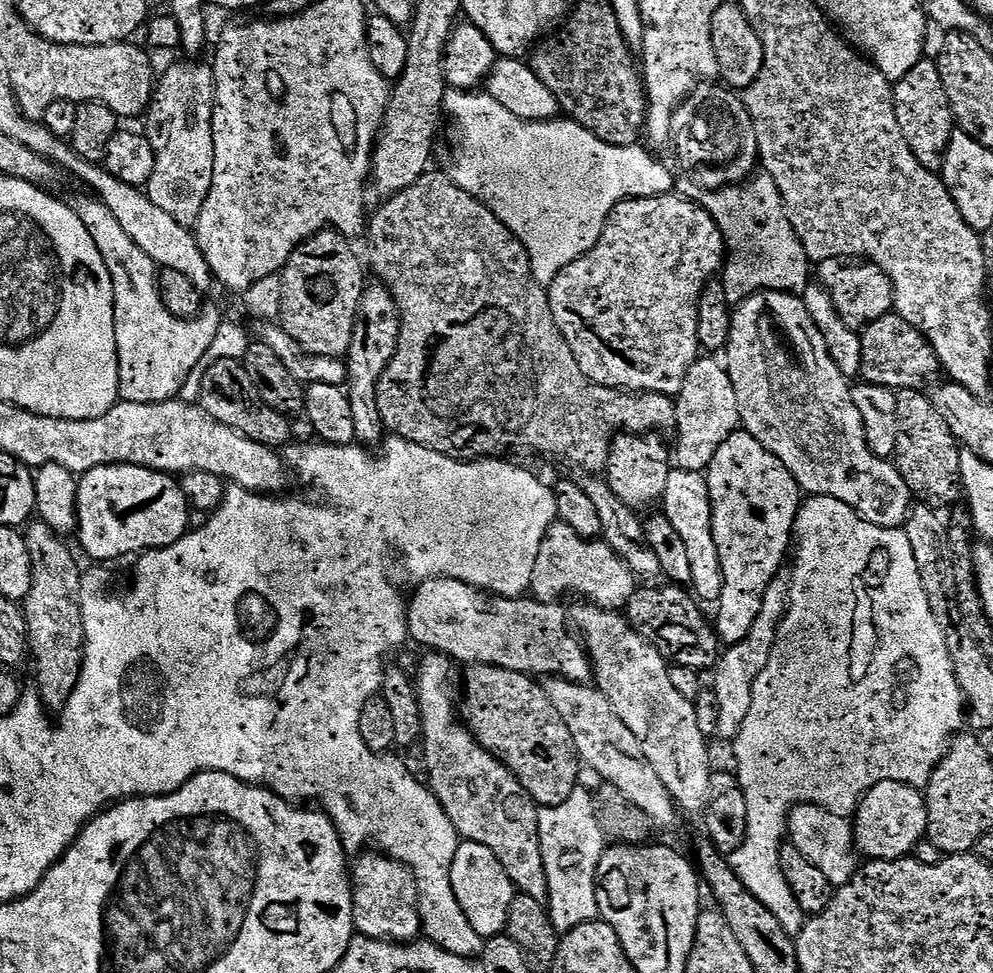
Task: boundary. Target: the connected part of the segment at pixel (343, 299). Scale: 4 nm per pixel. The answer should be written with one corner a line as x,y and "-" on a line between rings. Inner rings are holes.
335,230
313,236
297,249
284,268
282,327
309,356
344,358
352,349
360,319
366,279
349,237

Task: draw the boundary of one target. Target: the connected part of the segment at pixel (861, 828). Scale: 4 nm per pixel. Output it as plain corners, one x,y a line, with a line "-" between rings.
887,780
878,782
860,799
860,806
854,813
856,830
856,846
861,857
868,860
902,860
913,855
916,843
925,839
928,830
928,814
925,793
919,788
911,788
909,784

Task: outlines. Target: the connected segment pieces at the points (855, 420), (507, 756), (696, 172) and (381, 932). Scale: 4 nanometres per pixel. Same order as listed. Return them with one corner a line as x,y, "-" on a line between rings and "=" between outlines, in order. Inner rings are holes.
760,292
747,297
743,301
744,305
735,309
735,319
724,349
724,364
738,396
743,427
752,435
762,437
764,443
792,469
793,476
808,496
833,496
878,526
903,529
904,523
909,523
913,515
913,485
899,467
896,469
892,465
891,459
884,459
872,452
867,442
862,414
853,396
853,385
843,369
834,368
830,364
824,366
824,354
818,350
820,346
816,346
814,354
810,354
810,358
818,362
818,368
767,368
765,358
768,354
778,350
784,342
794,340
776,318
772,298
774,292
=
469,664
463,669
462,680
463,676
464,704
462,700
458,712
463,723
472,731
472,737
516,775
518,782
522,782
525,790
536,799
537,805
549,808
566,802
566,798
570,798
578,786
582,761
570,734
570,726
566,726
562,714
558,714
554,702
550,702
543,683
524,672
489,664
=
720,82
701,83
676,109
675,115
672,116
670,131
676,138
676,156
680,159
681,166
698,183
704,184
700,186
708,190
743,185
753,175
751,172
756,168
756,159
762,156
762,141
756,133
750,110
744,105
743,95
=
383,853
361,855
352,868
353,927
362,936
397,943
413,941
422,930
416,876
408,867

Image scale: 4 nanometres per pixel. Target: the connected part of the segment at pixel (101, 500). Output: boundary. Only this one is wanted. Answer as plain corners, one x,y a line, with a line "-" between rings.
111,464
83,473
79,486
78,537
85,554
96,560
120,560
153,548
169,548
190,530
190,503
175,475
133,464

